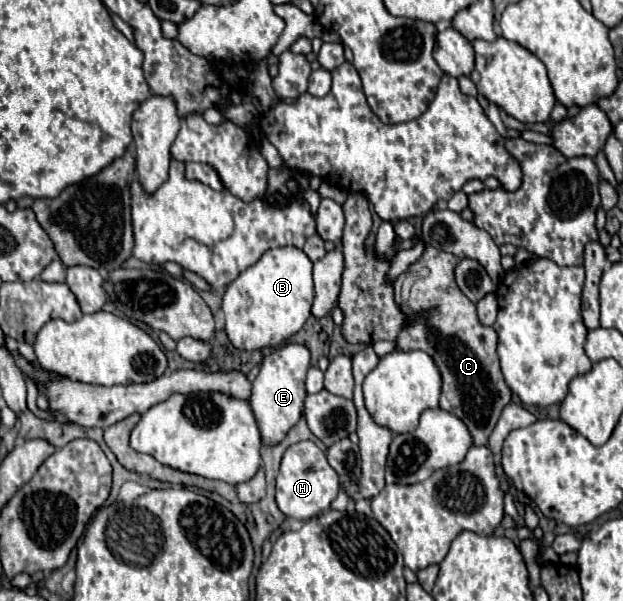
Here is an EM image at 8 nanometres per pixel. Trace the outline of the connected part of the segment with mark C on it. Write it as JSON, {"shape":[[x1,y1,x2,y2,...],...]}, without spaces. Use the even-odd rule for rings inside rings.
{"shape":[[427,246,425,254,397,276,395,284,411,284,403,286,405,290,397,296,401,310,411,314,411,322,397,338,397,350,423,350,433,356,433,360,437,360,443,376,439,406,463,420,473,438,473,446,487,446,489,436,503,408,511,402,513,392,505,384,499,368,497,332,479,322,475,304,453,282,453,270,457,262,459,258,453,254],[423,310,429,310,427,322,419,322,415,318,415,314]]}

